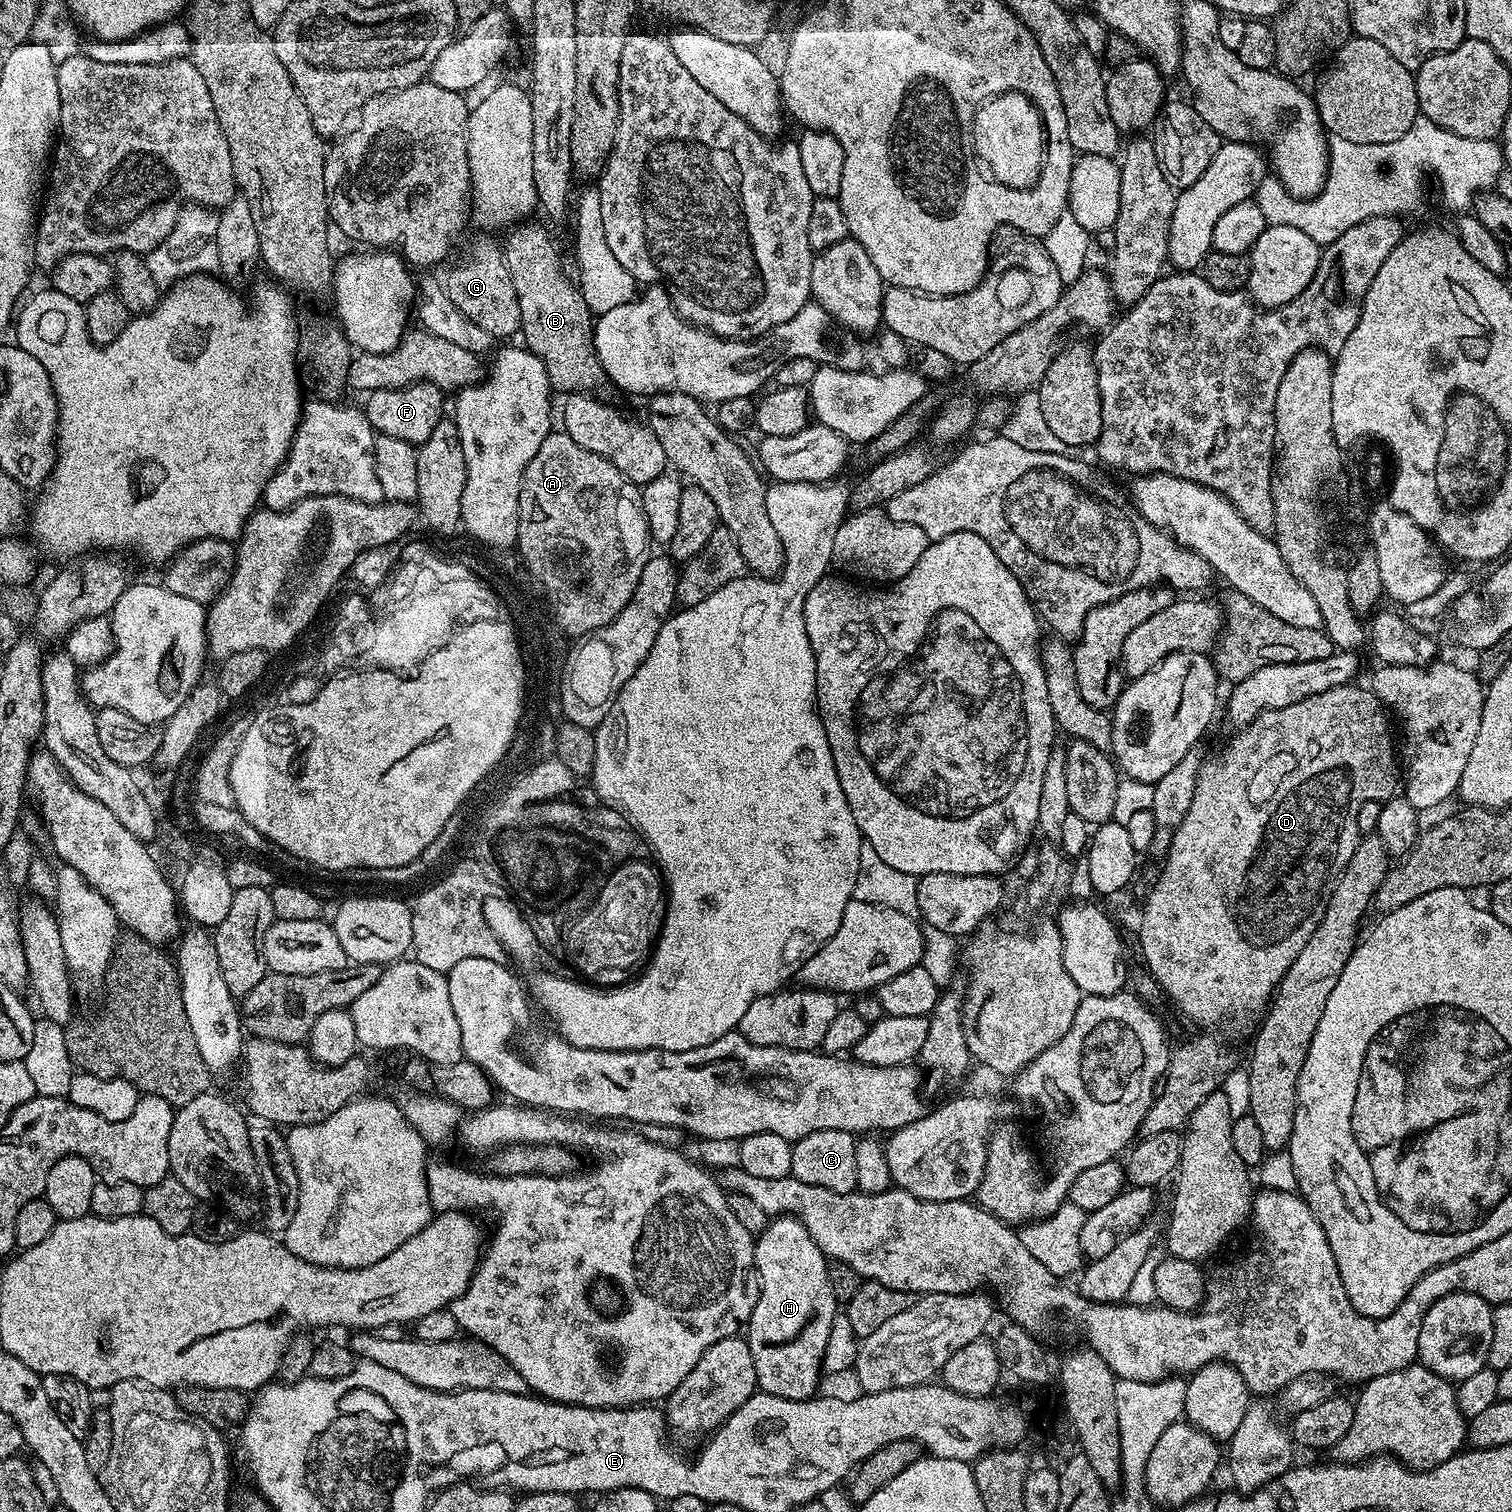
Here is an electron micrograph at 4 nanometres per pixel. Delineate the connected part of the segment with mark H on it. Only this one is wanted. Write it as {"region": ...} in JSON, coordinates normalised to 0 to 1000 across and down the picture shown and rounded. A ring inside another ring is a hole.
{"region":[[[518,803],[509,806],[499,823],[503,855],[493,876],[493,886],[499,896],[500,917],[515,925],[536,926],[541,921],[546,888],[554,867],[548,845],[548,834],[533,811]]]}

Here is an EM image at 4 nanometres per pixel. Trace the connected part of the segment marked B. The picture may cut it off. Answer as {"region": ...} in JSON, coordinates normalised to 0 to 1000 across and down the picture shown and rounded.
{"region":[[[345,147],[335,154],[336,159],[333,159],[333,173],[336,174],[337,184],[340,186],[340,192],[343,194],[344,206],[344,220],[347,225],[346,229],[354,234],[361,242],[362,251],[368,260],[378,261],[382,258],[394,258],[401,249],[393,231],[393,207],[388,202],[388,197],[384,194],[382,186],[373,181],[370,175],[370,169],[368,167],[368,161],[365,156],[357,148]]]}

